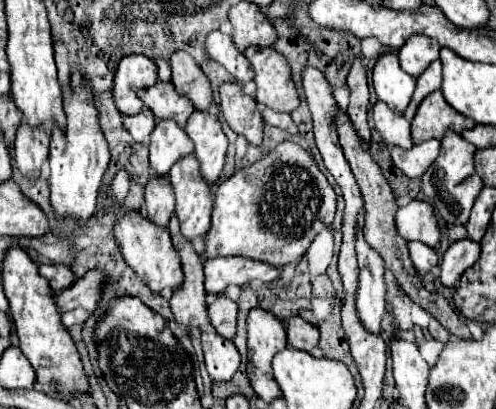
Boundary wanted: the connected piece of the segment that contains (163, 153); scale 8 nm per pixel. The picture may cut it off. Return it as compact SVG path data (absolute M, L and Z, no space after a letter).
M157 121L149 143L149 161L155 173L169 173L171 165L189 153L193 153L193 141L187 133L175 121Z

